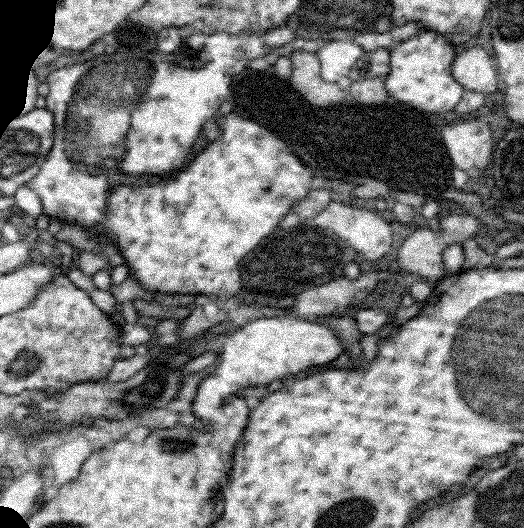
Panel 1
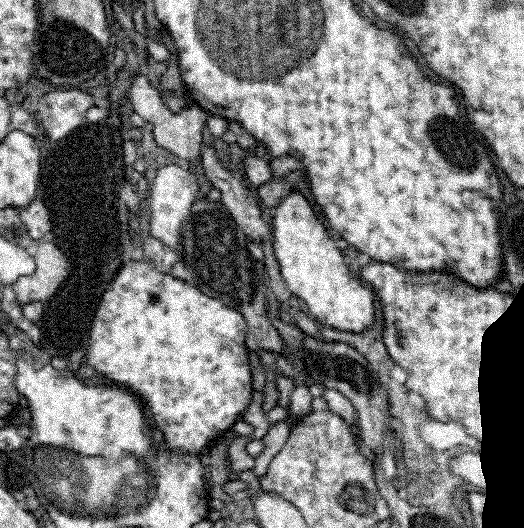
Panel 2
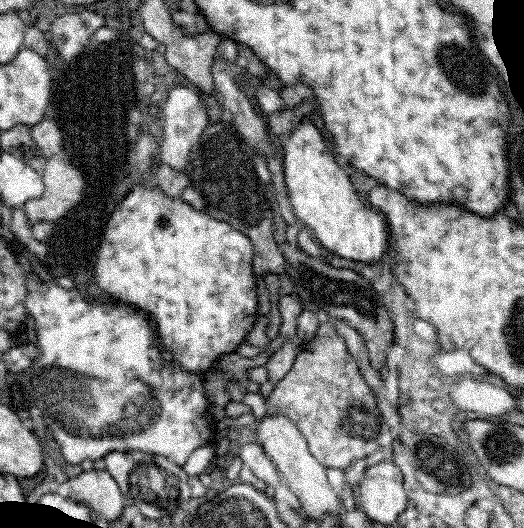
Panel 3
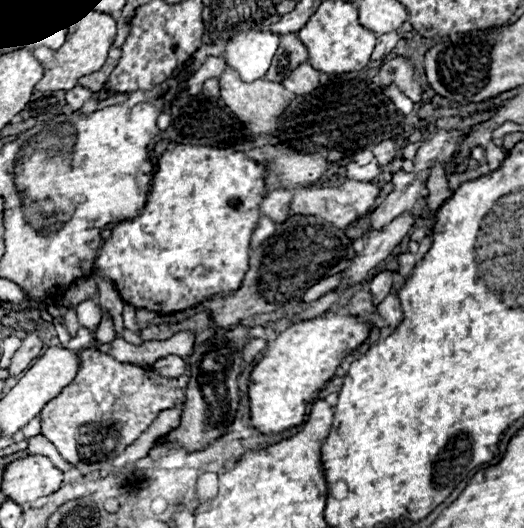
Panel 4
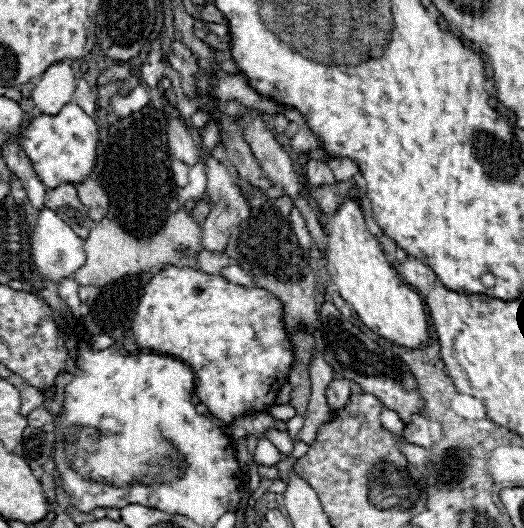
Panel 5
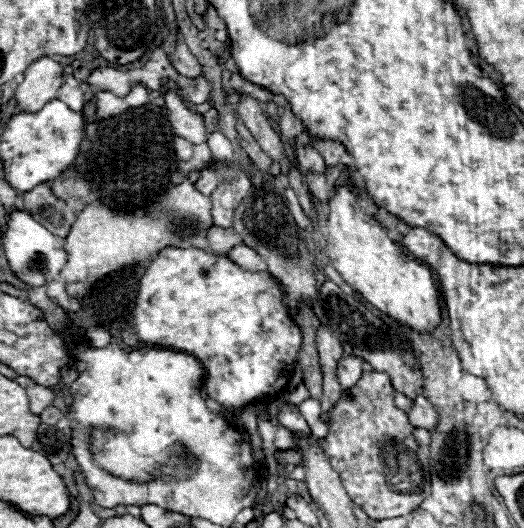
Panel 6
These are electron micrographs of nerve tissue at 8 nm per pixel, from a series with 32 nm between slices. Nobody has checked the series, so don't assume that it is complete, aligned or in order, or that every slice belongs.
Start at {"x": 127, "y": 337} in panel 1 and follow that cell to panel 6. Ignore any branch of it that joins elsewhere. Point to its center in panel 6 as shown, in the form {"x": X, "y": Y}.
{"x": 350, "y": 368}

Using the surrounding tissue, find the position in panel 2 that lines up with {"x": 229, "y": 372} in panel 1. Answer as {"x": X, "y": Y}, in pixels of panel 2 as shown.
{"x": 341, "y": 292}

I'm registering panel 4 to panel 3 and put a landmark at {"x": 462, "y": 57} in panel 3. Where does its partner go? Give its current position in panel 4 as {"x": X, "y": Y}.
{"x": 461, "y": 463}

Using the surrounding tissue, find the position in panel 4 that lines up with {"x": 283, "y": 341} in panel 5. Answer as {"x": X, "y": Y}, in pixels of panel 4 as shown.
{"x": 194, "y": 296}

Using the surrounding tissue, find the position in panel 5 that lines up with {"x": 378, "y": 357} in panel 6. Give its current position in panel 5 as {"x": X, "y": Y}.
{"x": 368, "y": 379}

